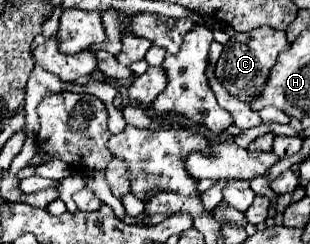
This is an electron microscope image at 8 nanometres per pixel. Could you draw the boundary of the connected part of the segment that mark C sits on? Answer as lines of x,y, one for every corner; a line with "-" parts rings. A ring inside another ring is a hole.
259,27
249,33
237,33
223,47
223,53
215,65
215,77
229,93
233,93
233,97
251,105
261,95
261,89
265,89
265,81
269,81
269,69
273,69
279,53
285,49
289,49
289,41
283,31

